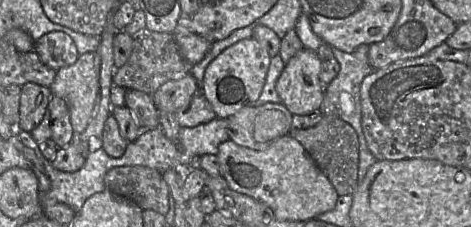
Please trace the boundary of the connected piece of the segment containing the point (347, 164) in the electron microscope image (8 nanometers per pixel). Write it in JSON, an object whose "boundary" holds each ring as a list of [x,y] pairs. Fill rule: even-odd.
{"boundary":[[[324,115],[313,127],[290,130],[317,166],[329,178],[339,196],[353,194],[358,186],[359,140],[355,129],[340,117]]]}

